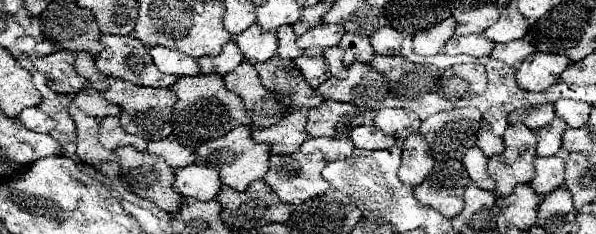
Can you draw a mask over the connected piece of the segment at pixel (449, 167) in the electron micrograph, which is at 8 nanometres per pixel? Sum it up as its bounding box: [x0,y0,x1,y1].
[413,162,471,218]

